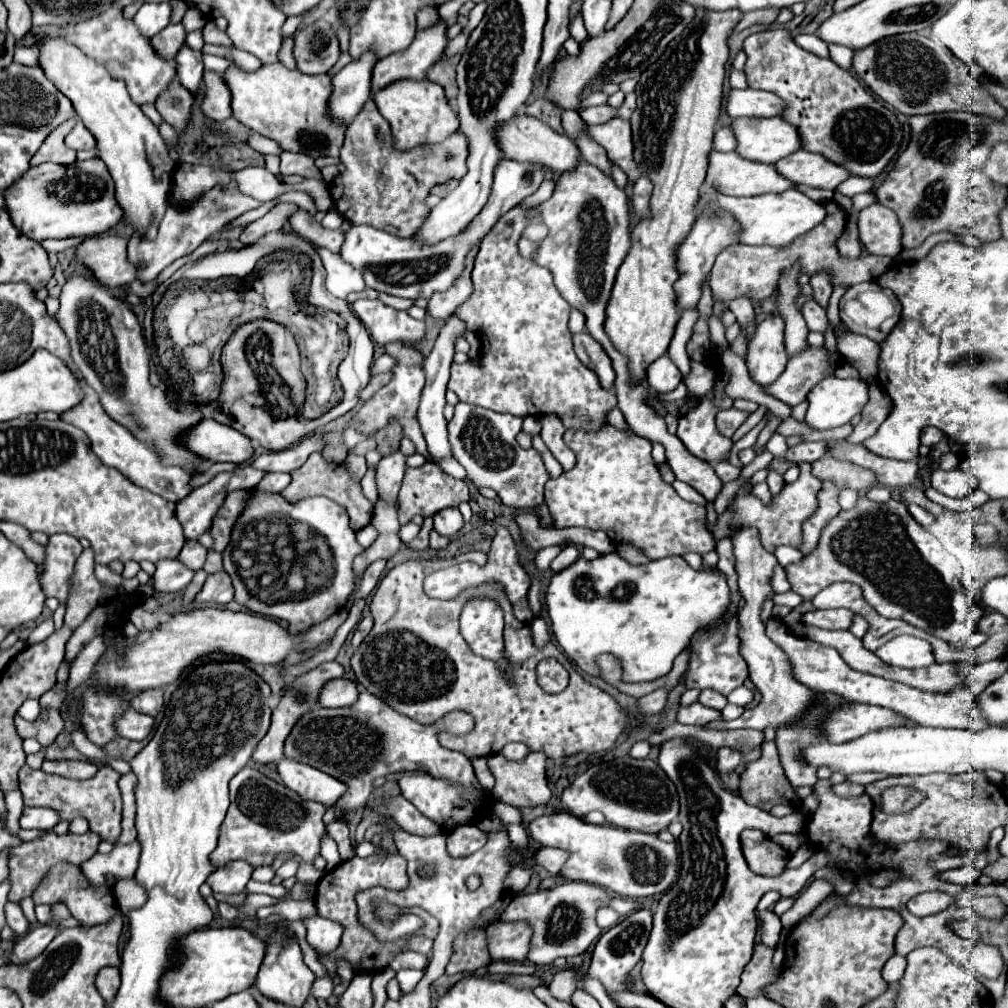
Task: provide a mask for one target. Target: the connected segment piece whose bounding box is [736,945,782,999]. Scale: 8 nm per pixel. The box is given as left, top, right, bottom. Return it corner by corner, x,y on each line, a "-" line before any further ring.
766,945
754,947
752,959
742,971
742,977
740,977
742,981
740,981
738,991
736,991
738,995
742,995
744,999
760,997
760,995
764,995
764,987
774,983
780,977
782,969
774,967
772,955
774,955
774,951

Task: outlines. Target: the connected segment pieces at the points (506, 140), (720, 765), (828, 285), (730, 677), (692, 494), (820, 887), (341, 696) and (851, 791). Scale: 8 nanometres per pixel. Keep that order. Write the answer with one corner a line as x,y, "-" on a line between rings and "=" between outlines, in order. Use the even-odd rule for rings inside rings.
518,115
510,123
502,125
498,129
498,141
500,141
500,147
508,159
514,159
520,163
524,163
524,161
526,163
538,163
544,169
552,169
556,173
574,171
574,167
578,167
578,163
582,161
580,151
570,137
558,135
546,123
542,123
534,117
526,117
526,115
=
722,747
716,755
716,769
720,775
732,773
740,763
742,763
742,755
730,747
=
822,271
822,273
816,273
810,277
810,285
814,289
814,299
822,305
822,307
828,307
828,299
832,295
832,277
830,273
=
724,615
722,619
716,621
716,629
714,633
710,633
706,629
706,633
702,633
700,641
694,643
692,647
692,655
688,661
688,671
684,675
686,685
698,687
698,689
716,689
722,695
730,695
736,687
740,687
746,677
748,677
748,665
746,661
740,657
740,639
738,639
738,619
732,615
=
674,481
674,483
672,483
672,487
676,489
676,493
678,493
682,499
692,501
692,503
700,503
700,505
706,505
706,499
704,499
704,497
702,497
698,491
694,491
694,487
690,487
688,483
=
812,881
798,897
796,897
796,901
794,901
794,905
780,917
782,919
782,923
788,927
792,927
792,925
796,925
798,923
798,919
804,919
810,911
814,911
818,905
820,905
820,901
828,895
828,893
832,893
834,891
834,885
832,883
828,883
828,881
=
334,679
324,685
320,693
320,705
322,707
348,707
356,703
358,699
358,687
350,679
=
840,783
834,787
834,793
840,795
840,797
856,797
856,795
862,795
864,793
864,785
860,783

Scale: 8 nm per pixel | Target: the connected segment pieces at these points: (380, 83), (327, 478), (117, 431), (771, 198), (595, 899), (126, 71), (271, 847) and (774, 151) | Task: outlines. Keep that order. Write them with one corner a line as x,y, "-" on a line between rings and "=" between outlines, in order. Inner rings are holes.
442,21
430,29
418,31
414,43
406,51
388,55
374,65
372,93
400,79
424,79
426,71
442,57
446,43
446,25
=
314,453
308,457
308,461
296,469
292,473
292,483
282,491
282,497
290,503
294,501
300,501
300,499
306,499
306,497
312,497
312,495
324,495
332,501
336,501
338,505
342,505
348,515
350,515
350,527
354,531
360,531
362,527
366,527
370,521
372,521
372,511
374,511
374,503
370,503
364,495
362,495
362,487
358,481
352,479
350,471
340,463
330,463
322,457
322,453
=
82,381
82,389
86,391
86,397
84,401
74,407
72,411
66,411
62,413
60,417
66,421
66,423
72,423
74,427
80,427
90,443
92,443
92,451
98,455
98,459
104,463
104,465
110,465
114,469
118,469
126,479
130,479
134,485
142,487
142,489
148,489
152,493
158,493
160,497
172,501
172,503
178,503
182,501
190,491
190,479
192,479
192,473
186,471
182,465
164,465
158,451
146,443
142,443
140,439
136,439
126,427
122,427
120,423
116,423
100,405
98,401
98,395
94,393
94,389
90,389
84,381
=
790,189
784,193
756,195
756,197
726,197
722,193
712,193
712,195
700,197
698,215
702,215
704,207
710,201
716,201
720,209
730,211
738,219
738,223
742,225
740,243
746,243
746,245
770,245
770,247
782,249
790,245
796,237
802,237
808,231
812,231
812,227
820,225
826,217
826,207
822,207
822,203
812,201
810,197
806,197
796,189
=
572,881
558,885
554,889
542,891
542,893
532,893
532,895
516,895
508,907
502,911
500,919
502,921
518,921
524,919
532,925
532,941
530,941
530,953
528,961
536,965
548,965
558,957
574,957
584,953
590,943
602,933
602,929
596,925
596,911
612,899
612,893
606,889
592,885
592,883
582,883
582,881
=
110,7
104,11
100,17
82,21
74,27
74,31
68,35
68,41
80,47
86,55
102,63
116,79
122,79
128,87
128,93
132,99
142,105
142,103
154,103
156,97
170,85
170,81
176,77
174,71
174,61
162,59
154,53
150,47
150,41
140,35
138,27
134,21
126,21
122,17
120,7
=
244,767
230,781
230,809
222,823
218,847
210,859
216,867
236,859
260,867
270,865
278,853
290,851
310,863
320,855
320,835
326,833
322,821
324,811
324,805
298,797
294,791
268,779
254,767
=
782,117
736,119
732,123
738,147
736,151
750,161
776,163
802,147
798,129

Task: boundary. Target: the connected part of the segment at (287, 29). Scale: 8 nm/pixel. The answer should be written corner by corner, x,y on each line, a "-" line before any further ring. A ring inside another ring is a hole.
309,11
302,13
302,15
292,15
292,17
288,17
286,21
284,21
284,25
282,25
282,39
286,39
286,37
290,37
296,29
298,29
298,25
302,23
302,19
307,15

